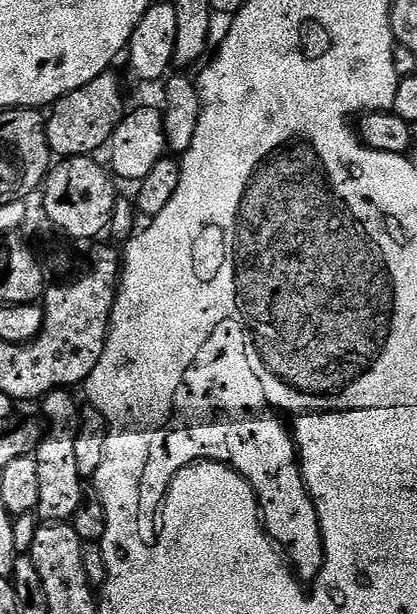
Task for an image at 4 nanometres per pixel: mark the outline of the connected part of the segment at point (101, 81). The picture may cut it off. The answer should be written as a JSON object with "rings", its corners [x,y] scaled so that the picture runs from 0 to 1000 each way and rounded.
{"rings":[[[259,116],[233,129],[204,135],[173,151],[158,151],[144,164],[120,173],[113,191],[113,231],[134,257],[204,256],[235,251],[235,243],[259,235],[276,208],[290,202],[300,189],[295,178],[295,145]]]}

